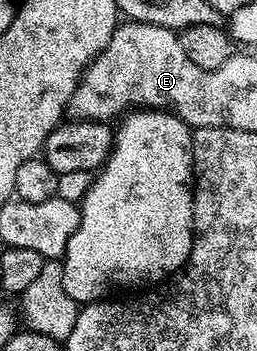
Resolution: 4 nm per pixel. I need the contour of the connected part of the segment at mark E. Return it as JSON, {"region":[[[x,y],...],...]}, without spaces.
{"region":[[[153,21],[135,23],[123,22],[114,28],[112,37],[105,48],[82,72],[82,80],[78,82],[78,88],[72,93],[68,111],[74,119],[88,119],[91,121],[110,121],[113,115],[121,116],[131,109],[161,109],[178,115],[190,128],[218,127],[218,121],[222,121],[220,115],[220,103],[224,105],[222,91],[224,91],[224,77],[230,75],[230,59],[220,65],[220,69],[205,71],[200,69],[193,61],[188,61],[184,49],[180,49],[180,41],[177,34],[171,28],[161,27]]]}

